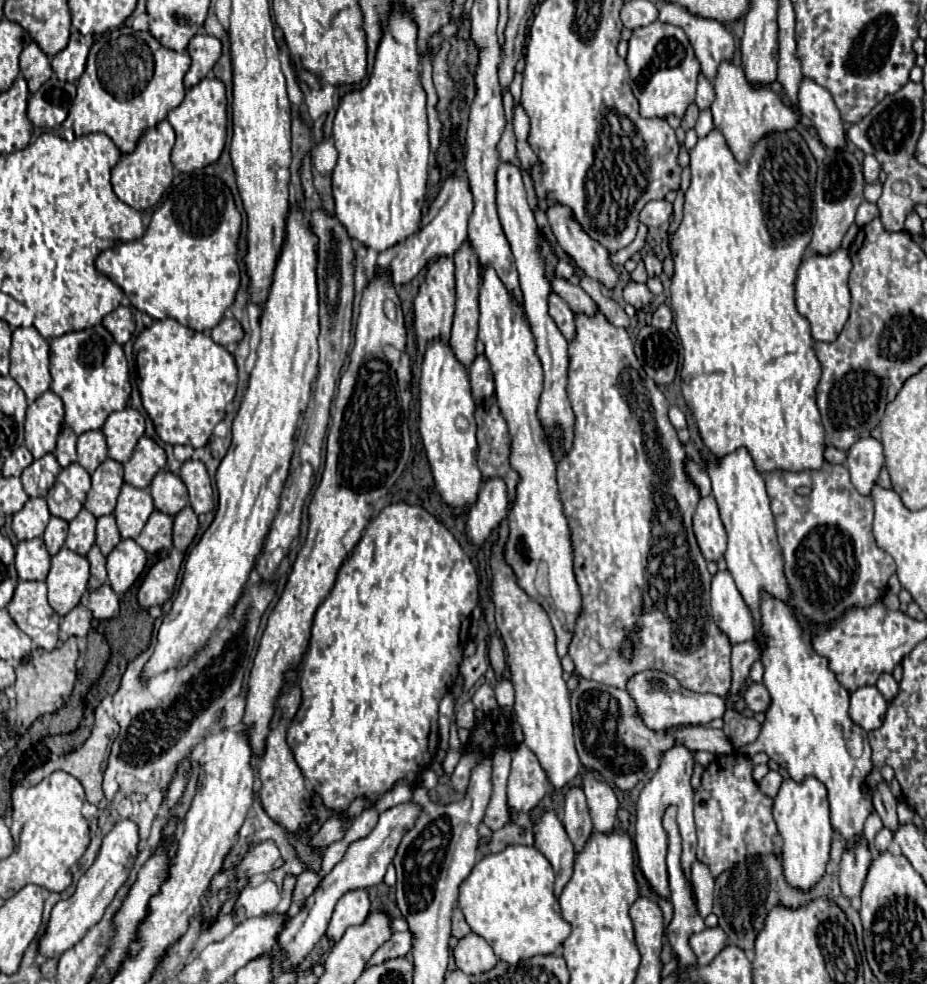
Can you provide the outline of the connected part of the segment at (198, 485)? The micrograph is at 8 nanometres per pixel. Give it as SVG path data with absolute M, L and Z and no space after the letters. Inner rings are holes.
M187 460L181 466L181 480L189 490L189 504L197 514L209 514L213 510L213 488L203 462Z

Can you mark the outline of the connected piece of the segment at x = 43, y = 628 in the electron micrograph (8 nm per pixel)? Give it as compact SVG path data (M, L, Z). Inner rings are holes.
M19 582L7 606L15 624L43 650L57 646L59 616L47 602L45 582Z

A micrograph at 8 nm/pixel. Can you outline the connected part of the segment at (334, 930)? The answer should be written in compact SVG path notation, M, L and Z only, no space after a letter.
M367 890L347 892L335 906L333 918L327 928L327 938L337 942L349 926L359 926L369 916L369 894Z

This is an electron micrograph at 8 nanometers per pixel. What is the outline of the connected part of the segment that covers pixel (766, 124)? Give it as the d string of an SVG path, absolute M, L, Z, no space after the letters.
M733 62L721 64L717 78L713 80L713 88L715 88L715 102L711 104L713 124L725 136L725 140L727 140L727 144L729 144L729 148L731 148L731 152L739 164L749 162L753 146L763 136L767 136L771 132L787 132L787 130L793 130L797 124L807 122L805 116L795 114L791 108L781 104L781 98L773 90L753 88L745 80L743 70L739 66L735 66Z

